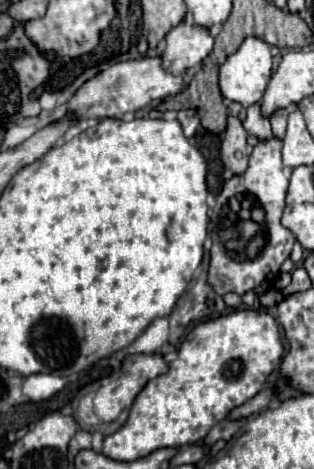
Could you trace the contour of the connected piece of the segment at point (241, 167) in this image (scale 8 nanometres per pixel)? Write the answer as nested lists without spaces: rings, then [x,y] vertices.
[[[228,117],[228,127],[224,131],[222,147],[220,147],[220,159],[226,169],[230,169],[234,175],[242,175],[248,167],[248,151],[246,151],[246,131],[242,127],[242,121],[238,117]]]

